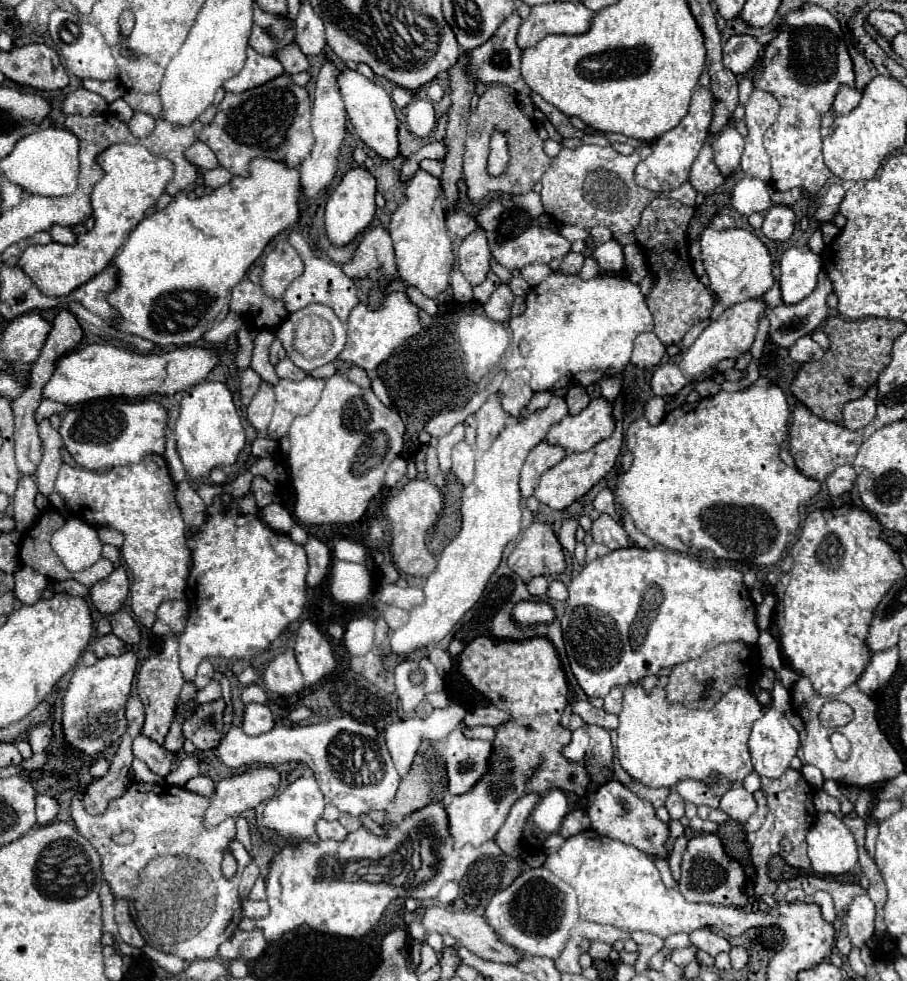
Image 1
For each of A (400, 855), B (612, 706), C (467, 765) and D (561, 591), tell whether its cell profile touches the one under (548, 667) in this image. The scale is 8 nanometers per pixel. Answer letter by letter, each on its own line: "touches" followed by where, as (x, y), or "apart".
A: touches (450, 835)
B: apart
C: touches (483, 776)
D: apart

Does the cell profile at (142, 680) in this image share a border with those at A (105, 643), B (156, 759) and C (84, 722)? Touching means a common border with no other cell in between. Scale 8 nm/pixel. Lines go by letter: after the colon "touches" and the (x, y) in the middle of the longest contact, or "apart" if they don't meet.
A: apart
B: touches (151, 738)
C: touches (134, 675)

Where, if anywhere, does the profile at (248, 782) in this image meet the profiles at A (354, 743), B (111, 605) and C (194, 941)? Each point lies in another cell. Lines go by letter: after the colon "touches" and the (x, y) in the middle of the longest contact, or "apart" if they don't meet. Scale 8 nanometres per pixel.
A: touches (257, 764)
B: apart
C: touches (219, 824)

